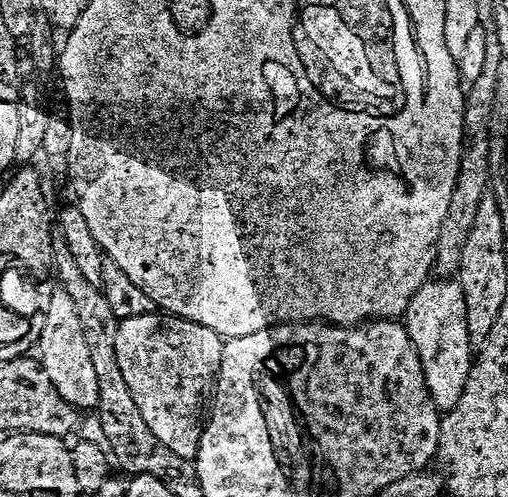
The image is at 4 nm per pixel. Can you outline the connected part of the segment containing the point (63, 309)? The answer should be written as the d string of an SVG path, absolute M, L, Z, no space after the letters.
M53 288L51 295L47 296L46 304L42 318L42 327L38 329L38 336L36 339L36 349L38 349L38 360L46 371L46 375L50 378L50 383L58 390L58 395L70 403L76 409L87 411L87 409L94 409L98 404L98 375L95 374L94 363L91 362L90 351L87 350L86 335L83 334L82 323L79 322L78 315L75 314L74 303L71 302L70 295L62 288Z

